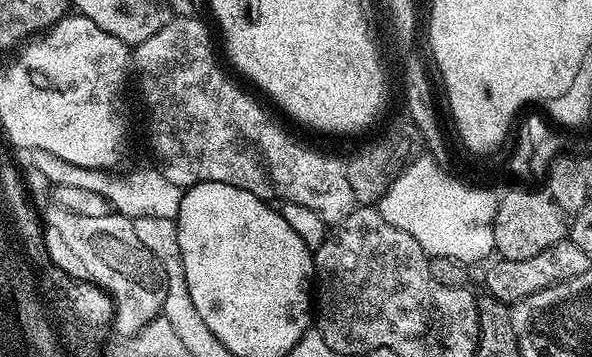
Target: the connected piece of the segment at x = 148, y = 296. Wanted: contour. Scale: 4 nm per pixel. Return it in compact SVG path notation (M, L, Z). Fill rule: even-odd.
M56 203L49 204L42 213L45 245L49 249L50 256L58 267L78 281L90 281L100 286L112 298L114 306L114 328L121 334L121 338L133 337L142 327L146 327L155 317L164 312L164 300L166 299L166 271L160 265L160 261L150 251L150 247L143 245L138 239L138 234L132 226L132 218L121 216L116 211L98 218L89 215L72 213L63 209Z

